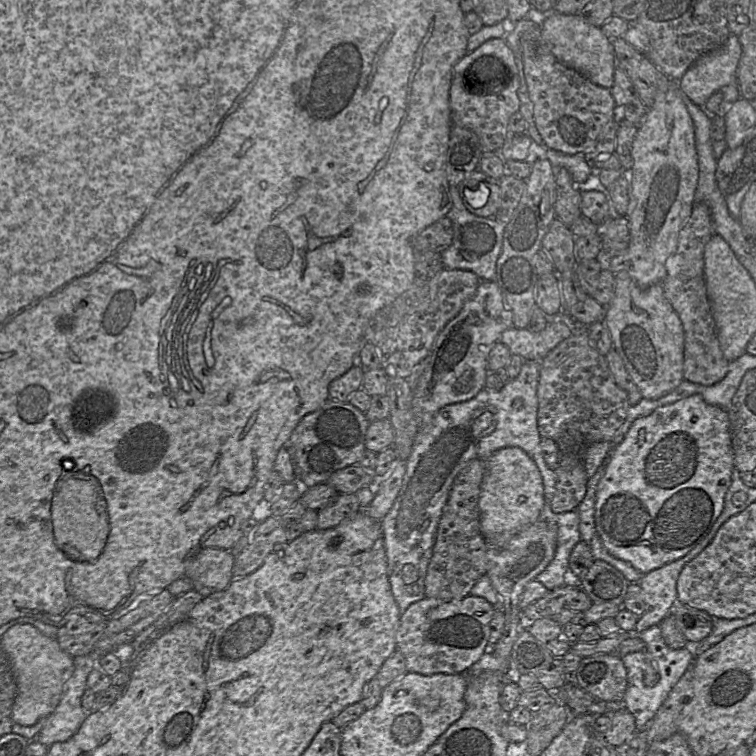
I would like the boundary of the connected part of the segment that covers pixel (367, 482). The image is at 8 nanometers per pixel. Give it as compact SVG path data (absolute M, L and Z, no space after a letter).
M354 464L335 471L326 483L333 486L340 494L356 493L363 487L372 485L375 477L375 469Z

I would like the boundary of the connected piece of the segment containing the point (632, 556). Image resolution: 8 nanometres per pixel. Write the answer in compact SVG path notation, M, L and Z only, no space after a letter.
M695 394L673 404L658 407L650 415L638 418L631 425L623 441L610 451L607 467L598 484L595 525L604 546L610 554L625 561L643 575L684 557L706 538L723 511L725 495L731 485L734 469L734 452L728 410L706 403L701 395Z

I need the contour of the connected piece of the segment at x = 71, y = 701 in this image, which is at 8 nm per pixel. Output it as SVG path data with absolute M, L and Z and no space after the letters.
M88 654L73 657L73 659L74 671L64 685L61 700L56 709L47 717L45 725L35 739L47 747L71 738L87 717L81 700L87 689L88 676L96 667L98 657Z

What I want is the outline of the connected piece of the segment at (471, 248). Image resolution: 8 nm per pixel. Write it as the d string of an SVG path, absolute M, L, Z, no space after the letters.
M450 186L453 207L445 217L452 221L453 242L444 250L442 261L446 269L462 269L474 272L480 280L496 281L496 264L503 246L506 224L494 217L480 217L465 206L459 187Z

